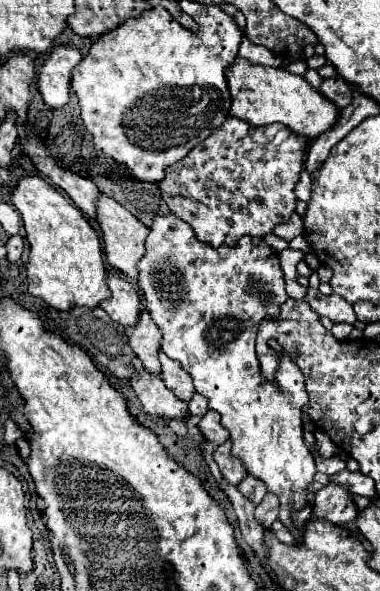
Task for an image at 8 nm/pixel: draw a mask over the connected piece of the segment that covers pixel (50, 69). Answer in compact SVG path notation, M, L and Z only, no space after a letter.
M55 45L49 53L49 59L43 63L39 77L37 77L37 89L43 95L43 101L49 109L67 105L69 87L71 87L71 71L81 61L81 53L73 47Z

